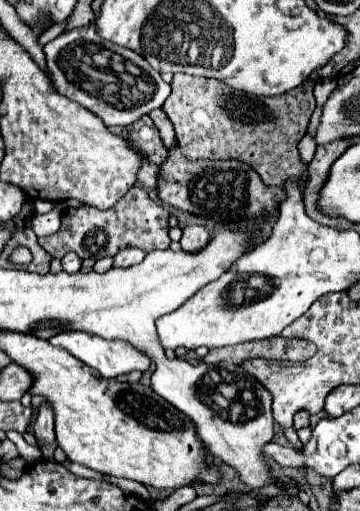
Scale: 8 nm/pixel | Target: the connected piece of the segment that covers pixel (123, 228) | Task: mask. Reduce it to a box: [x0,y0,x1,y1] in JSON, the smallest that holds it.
[38,186,168,258]

